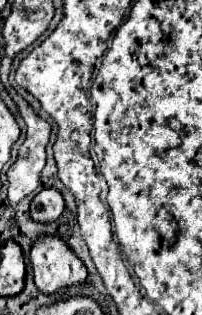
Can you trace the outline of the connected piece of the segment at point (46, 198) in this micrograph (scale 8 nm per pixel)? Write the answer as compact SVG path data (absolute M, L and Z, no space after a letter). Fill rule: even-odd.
M54 188L38 192L34 196L32 204L30 204L30 216L32 216L32 220L42 222L42 224L54 222L56 218L60 218L62 212L64 212L64 198Z

